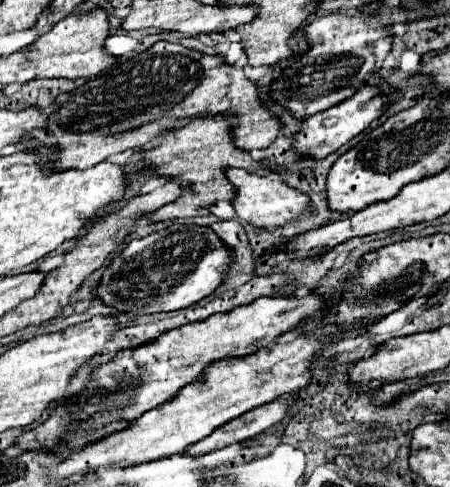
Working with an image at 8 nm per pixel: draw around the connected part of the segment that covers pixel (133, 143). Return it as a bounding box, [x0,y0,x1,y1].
[22,42,282,170]

